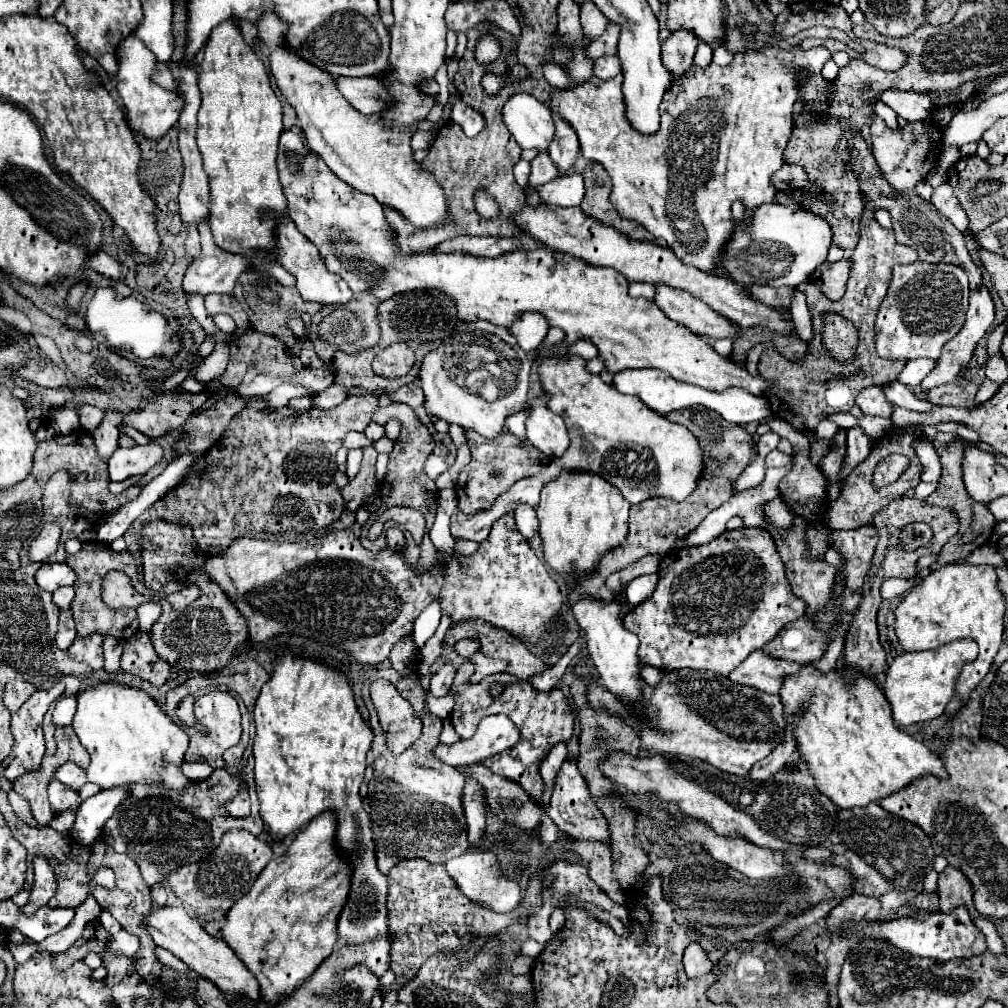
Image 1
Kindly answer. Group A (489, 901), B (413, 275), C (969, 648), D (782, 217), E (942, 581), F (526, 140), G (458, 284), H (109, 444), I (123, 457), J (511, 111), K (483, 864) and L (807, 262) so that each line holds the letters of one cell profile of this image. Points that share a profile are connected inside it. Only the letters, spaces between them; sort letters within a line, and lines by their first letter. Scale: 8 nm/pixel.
A K
B G
C
D L
E
F J
H
I

